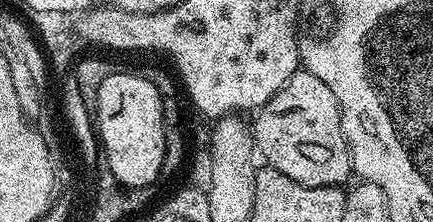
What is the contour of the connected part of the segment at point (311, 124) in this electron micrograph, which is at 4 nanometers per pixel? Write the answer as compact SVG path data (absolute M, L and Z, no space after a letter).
M296 71L291 78L275 92L255 113L256 121L251 121L252 138L257 153L264 155L263 163L267 167L286 174L294 182L311 188L334 188L348 183L348 176L353 175L352 155L348 149L348 140L344 137L340 121L340 107L334 98L334 90L314 78L314 74Z

